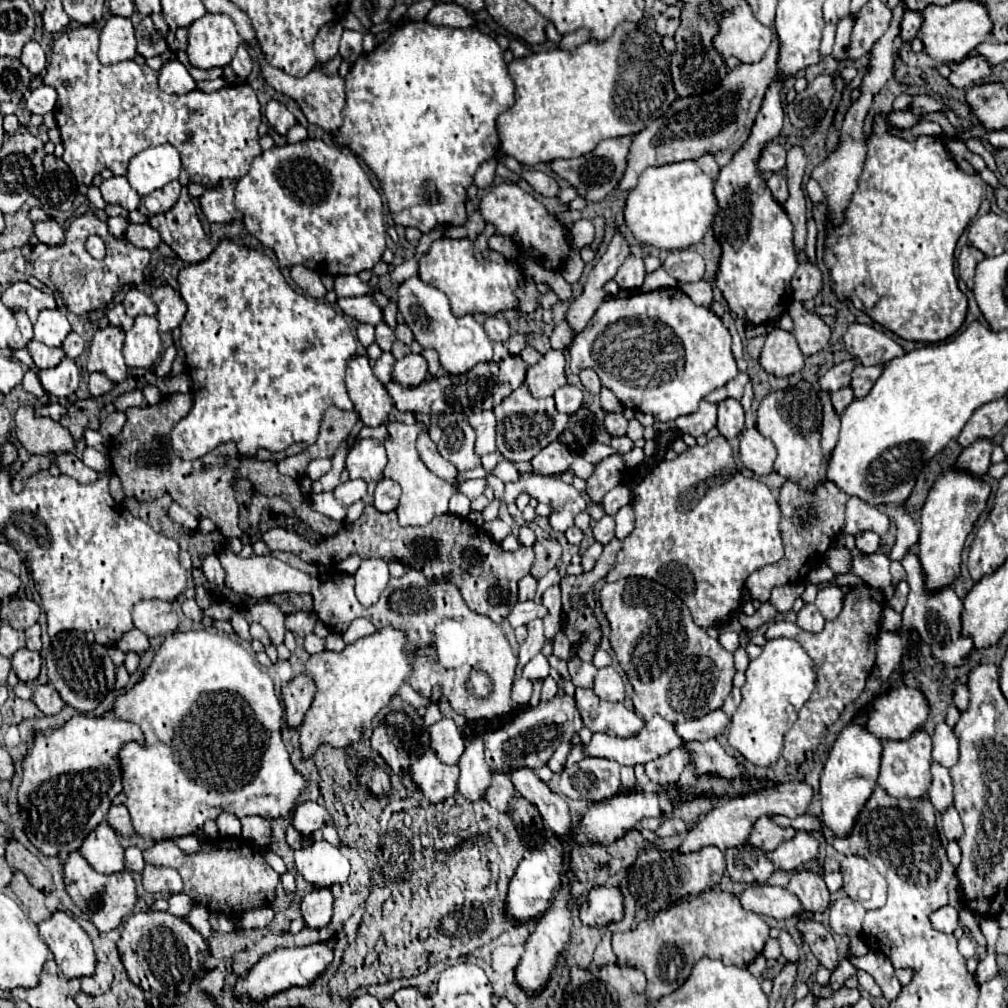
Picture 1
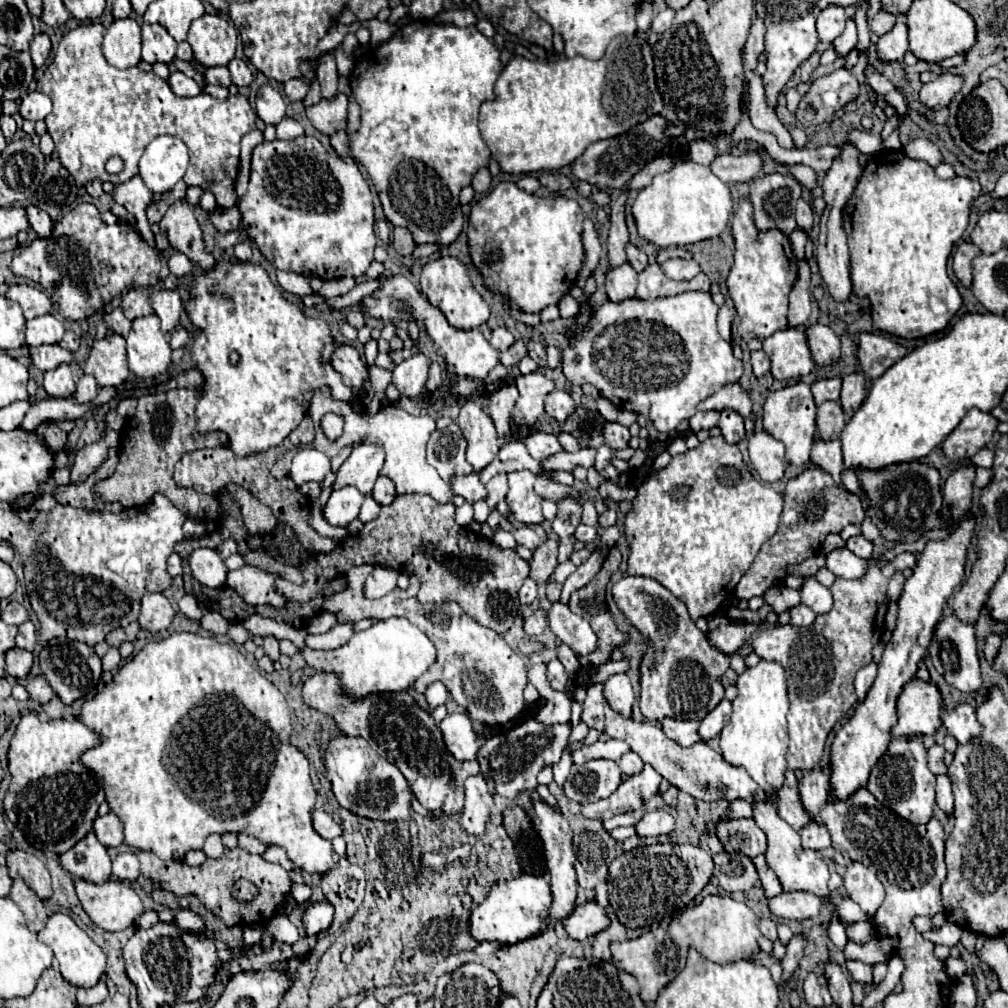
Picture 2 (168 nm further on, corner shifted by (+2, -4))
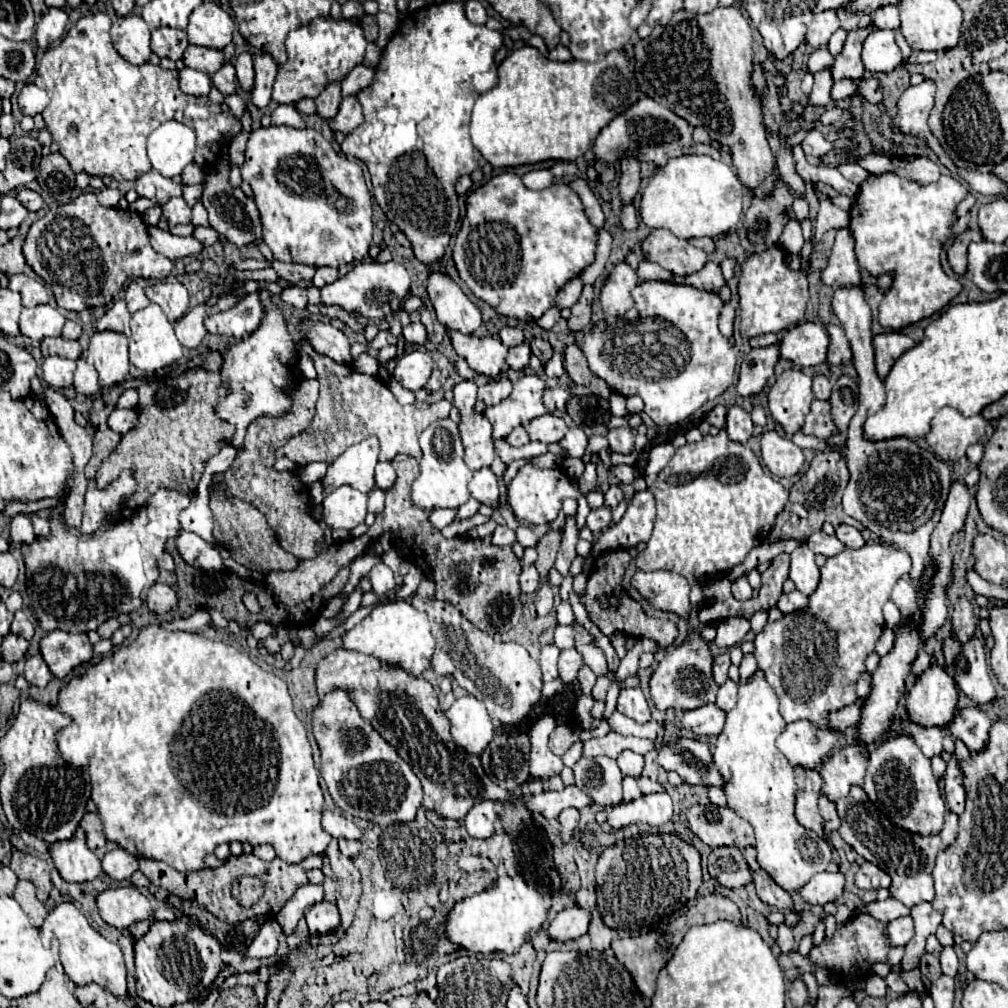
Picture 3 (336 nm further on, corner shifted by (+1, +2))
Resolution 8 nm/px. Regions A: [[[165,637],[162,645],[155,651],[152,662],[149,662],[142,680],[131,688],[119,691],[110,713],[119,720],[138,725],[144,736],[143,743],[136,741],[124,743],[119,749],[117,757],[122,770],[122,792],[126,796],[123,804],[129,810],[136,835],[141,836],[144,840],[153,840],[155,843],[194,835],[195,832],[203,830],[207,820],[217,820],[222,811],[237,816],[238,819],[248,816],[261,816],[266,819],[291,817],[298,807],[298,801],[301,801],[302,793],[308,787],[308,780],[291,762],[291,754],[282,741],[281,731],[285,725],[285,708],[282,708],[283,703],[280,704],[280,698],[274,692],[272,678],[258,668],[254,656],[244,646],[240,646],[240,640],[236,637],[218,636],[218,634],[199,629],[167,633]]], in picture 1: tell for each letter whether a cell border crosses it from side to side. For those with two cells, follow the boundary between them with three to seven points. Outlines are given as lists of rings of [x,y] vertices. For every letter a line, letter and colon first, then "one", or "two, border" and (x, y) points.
A: one

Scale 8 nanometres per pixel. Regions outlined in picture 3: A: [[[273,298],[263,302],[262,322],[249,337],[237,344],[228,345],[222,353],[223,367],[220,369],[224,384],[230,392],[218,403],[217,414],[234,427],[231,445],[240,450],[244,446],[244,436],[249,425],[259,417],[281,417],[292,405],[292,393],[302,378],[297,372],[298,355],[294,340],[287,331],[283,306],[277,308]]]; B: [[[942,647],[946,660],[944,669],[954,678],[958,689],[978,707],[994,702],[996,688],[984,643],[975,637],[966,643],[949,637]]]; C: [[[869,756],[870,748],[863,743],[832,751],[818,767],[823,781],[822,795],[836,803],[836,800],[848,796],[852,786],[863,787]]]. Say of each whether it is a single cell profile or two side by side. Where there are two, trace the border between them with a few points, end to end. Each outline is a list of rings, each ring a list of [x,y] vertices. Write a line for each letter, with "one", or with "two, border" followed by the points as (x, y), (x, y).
A: one
B: one
C: one

